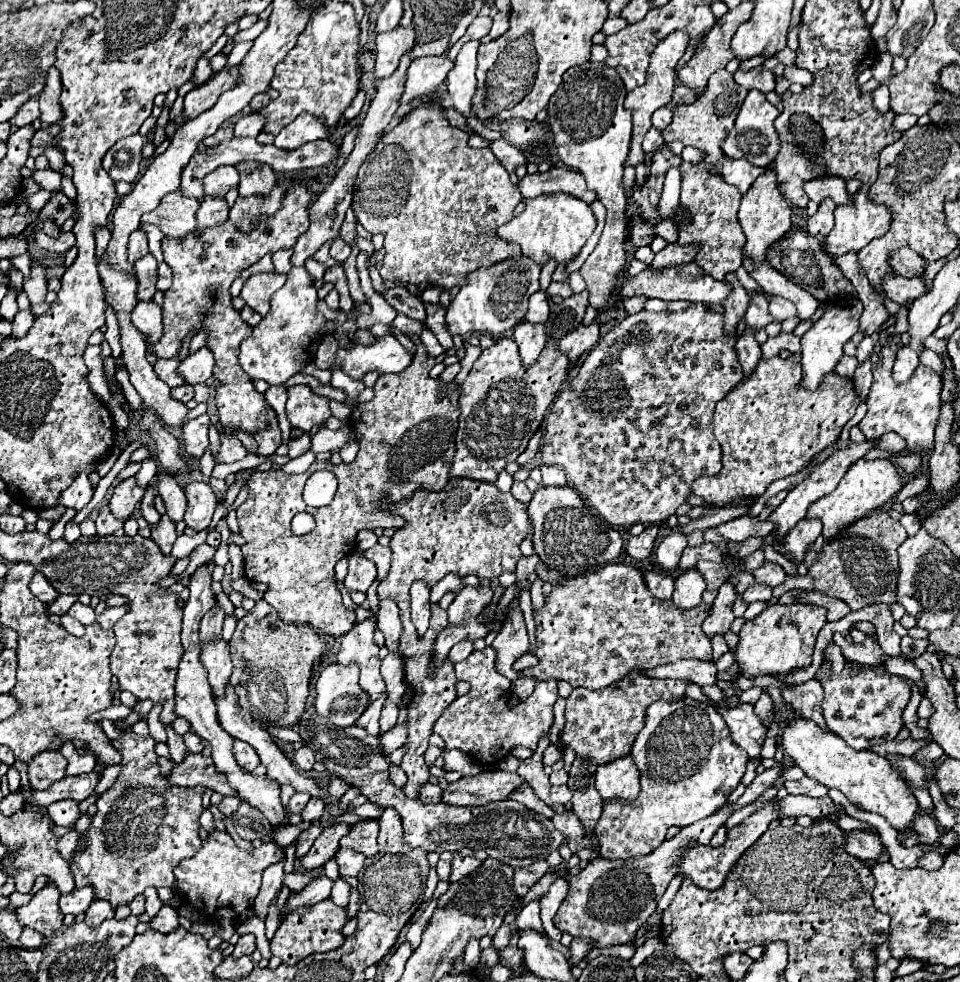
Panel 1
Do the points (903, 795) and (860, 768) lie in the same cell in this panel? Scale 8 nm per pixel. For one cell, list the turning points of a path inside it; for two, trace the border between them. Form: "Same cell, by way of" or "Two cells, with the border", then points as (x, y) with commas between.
Same cell, by way of (884, 776)

